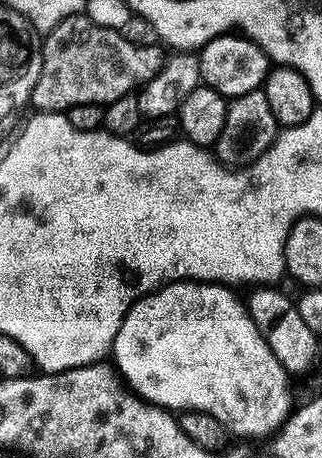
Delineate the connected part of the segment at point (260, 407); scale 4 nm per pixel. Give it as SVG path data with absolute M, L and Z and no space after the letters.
M183 281L168 283L165 287L159 287L158 290L145 295L142 299L137 299L132 305L132 309L128 309L128 313L120 325L120 333L116 333L112 363L118 374L125 379L126 386L136 392L141 399L144 399L144 393L141 392L148 385L148 361L158 361L158 391L210 391L210 407L226 407L226 413L232 413L232 415L266 415L266 436L270 437L281 429L282 424L292 412L292 404L290 405L292 379L287 375L284 365L280 365L280 361L276 361L276 353L272 353L272 349L268 349L266 339L250 315L249 306L243 300L241 303L230 291L233 290L229 286L217 281Z

